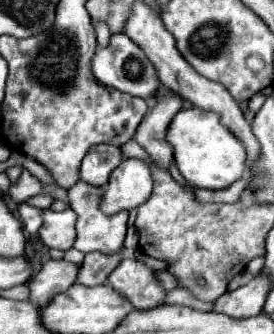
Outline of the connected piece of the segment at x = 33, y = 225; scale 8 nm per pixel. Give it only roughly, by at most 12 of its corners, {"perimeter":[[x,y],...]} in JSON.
{"perimeter":[[27,203],[19,205],[25,231],[39,231],[43,217],[41,209]]}

